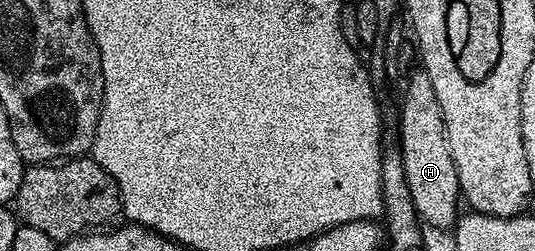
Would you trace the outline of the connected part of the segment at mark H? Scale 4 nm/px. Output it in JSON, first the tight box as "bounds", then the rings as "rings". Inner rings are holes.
{"bounds":[398,70,462,229],"rings":[[[416,70],[404,88],[398,151],[406,170],[406,186],[410,190],[415,215],[420,215],[429,227],[451,229],[458,219],[456,203],[459,205],[462,200],[460,183],[446,138],[442,106],[438,106],[438,94],[434,94],[434,82],[430,82],[422,70]]]}

